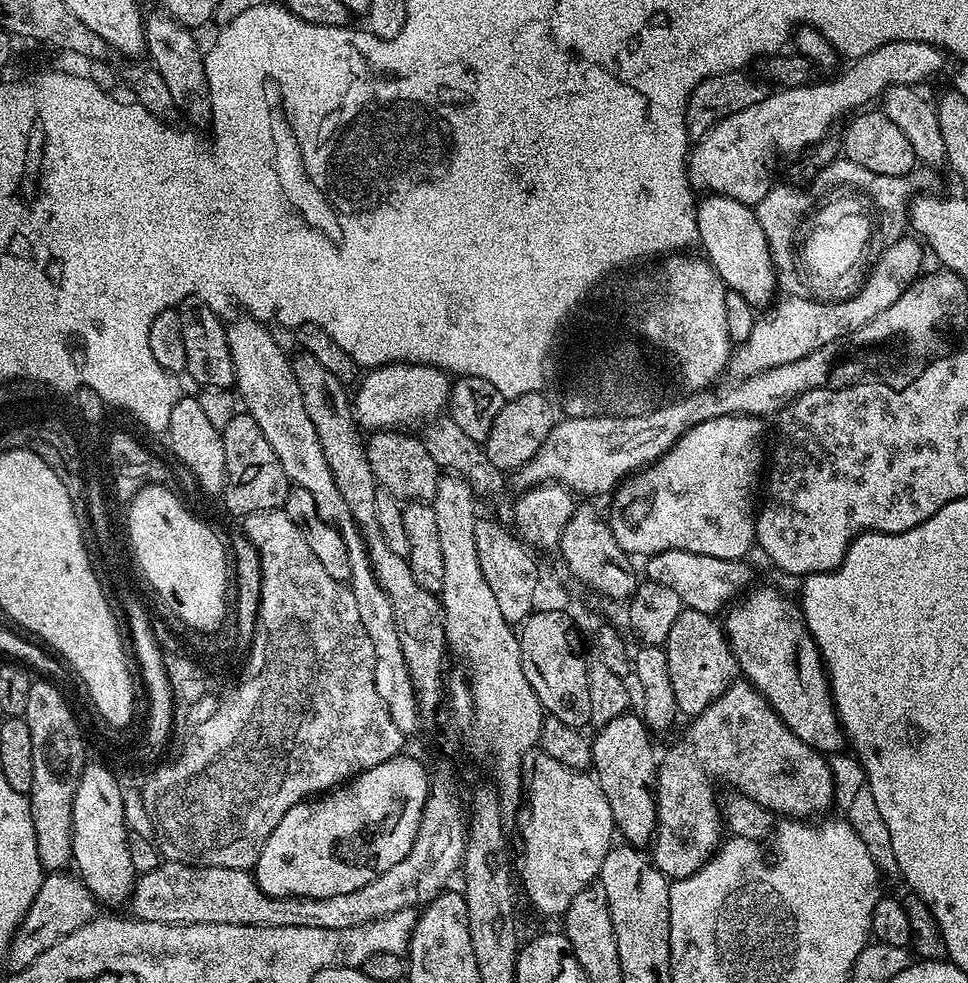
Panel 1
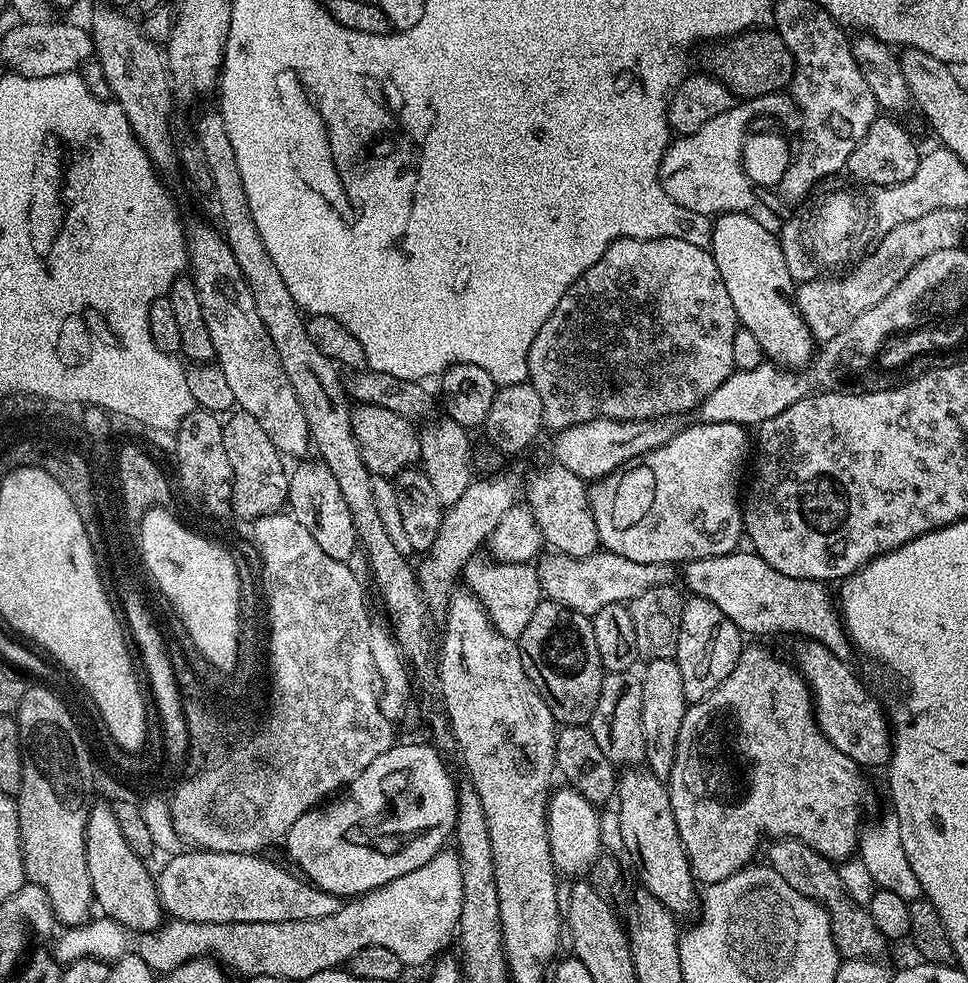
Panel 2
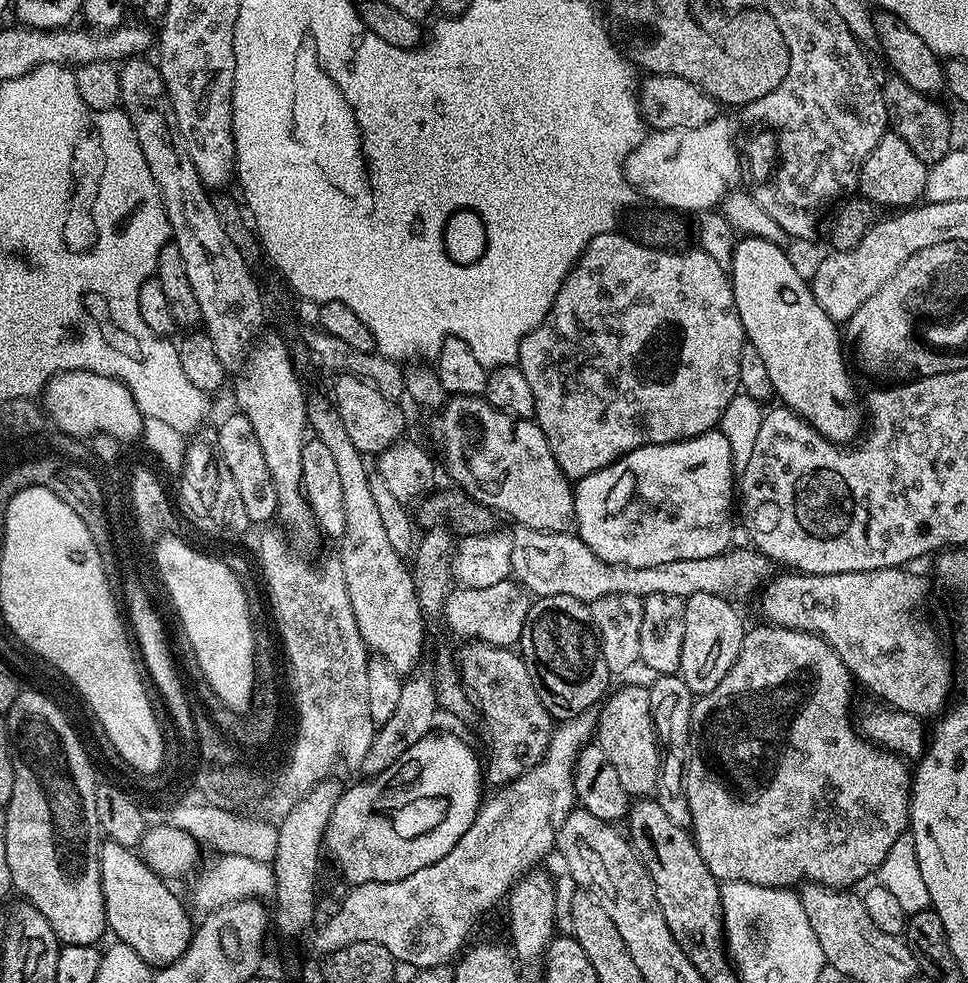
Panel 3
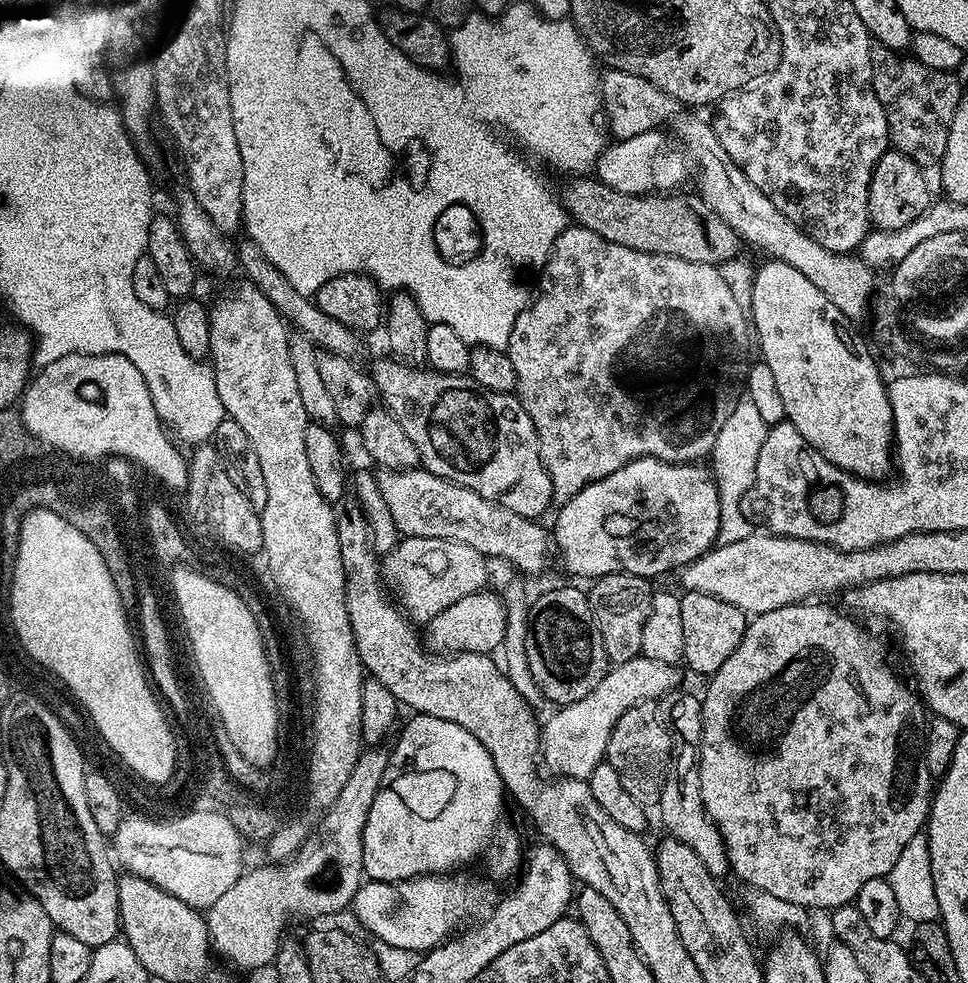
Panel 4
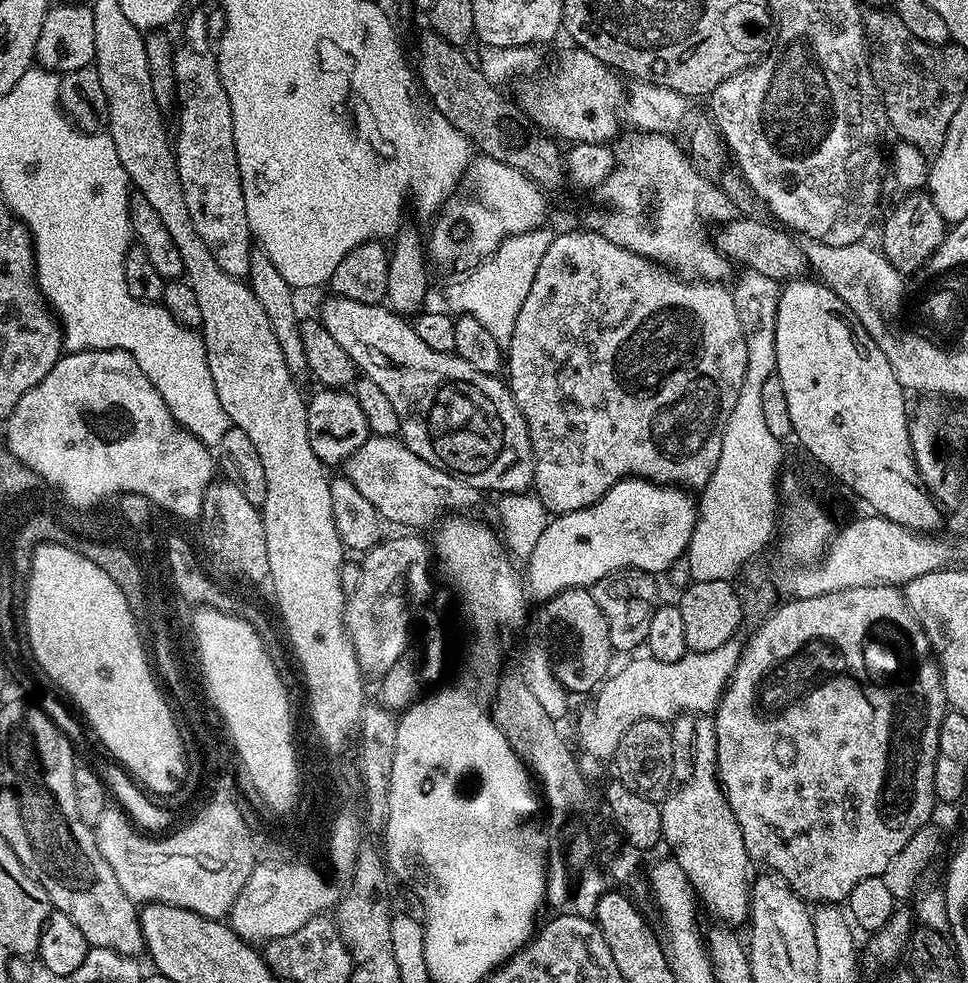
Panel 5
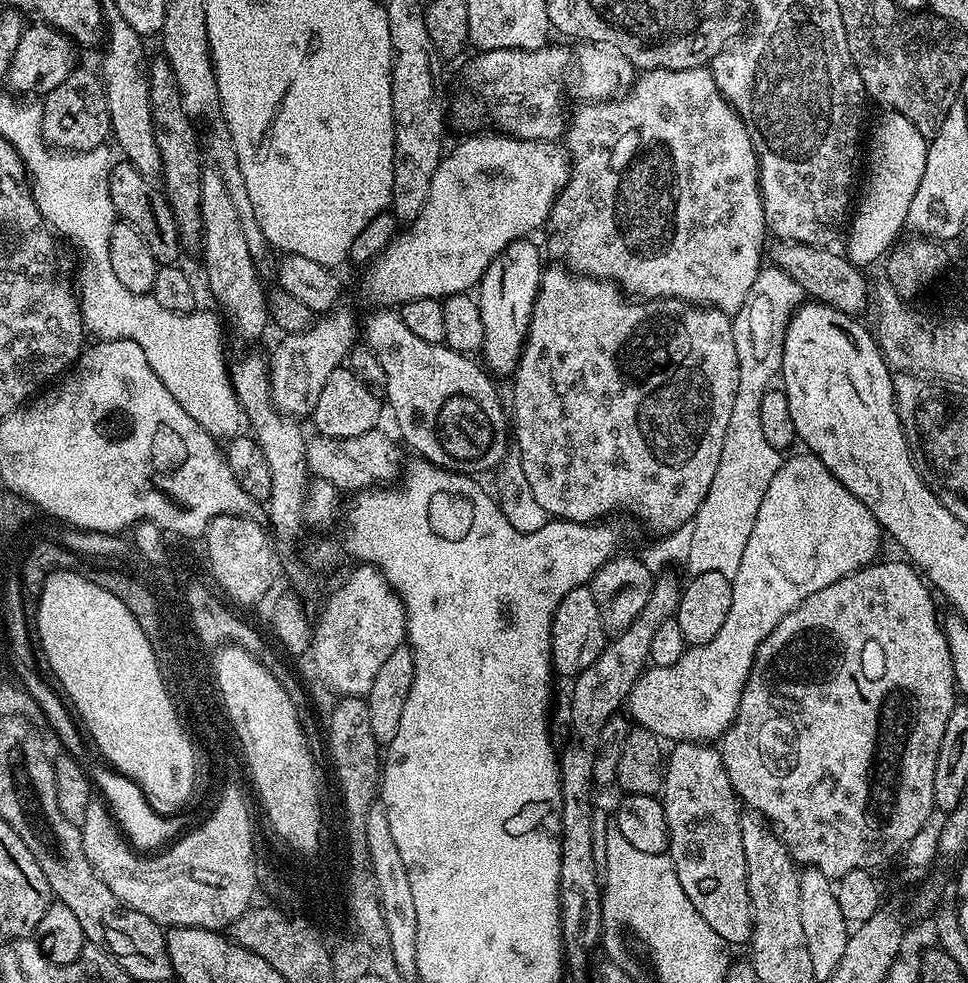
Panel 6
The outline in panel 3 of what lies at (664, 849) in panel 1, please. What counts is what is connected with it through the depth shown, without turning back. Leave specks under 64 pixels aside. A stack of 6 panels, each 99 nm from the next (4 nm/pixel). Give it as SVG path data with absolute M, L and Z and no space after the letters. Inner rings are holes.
M760 622L757 628L749 627L742 638L742 650L734 658L734 666L726 670L726 678L706 695L699 697L692 706L692 721L688 731L687 760L684 766L684 793L690 806L692 841L702 854L702 862L710 866L710 874L721 882L750 882L754 886L791 889L805 881L812 881L827 888L851 889L852 884L876 874L900 835L909 831L908 801L912 799L912 777L905 757L895 752L885 752L870 740L864 739L848 717L852 708L854 681L848 668L834 654L834 650L822 638L809 632L780 628L777 624Z

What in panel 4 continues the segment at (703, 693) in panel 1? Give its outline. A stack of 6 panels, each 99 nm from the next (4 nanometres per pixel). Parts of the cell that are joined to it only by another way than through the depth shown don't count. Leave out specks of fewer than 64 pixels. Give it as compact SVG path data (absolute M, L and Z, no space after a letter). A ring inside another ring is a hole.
M684 592L680 596L682 606L682 650L683 663L688 664L692 672L703 678L710 678L734 654L738 642L742 642L742 634L746 627L746 614L738 610L738 606L730 606L730 602L722 602L722 598L714 598L714 594L701 592Z

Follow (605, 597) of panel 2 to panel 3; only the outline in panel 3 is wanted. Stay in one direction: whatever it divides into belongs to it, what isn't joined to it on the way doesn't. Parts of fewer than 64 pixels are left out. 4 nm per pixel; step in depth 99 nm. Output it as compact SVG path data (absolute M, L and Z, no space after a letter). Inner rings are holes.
M517 527L515 531L512 536L512 576L536 598L558 594L566 594L570 598L578 598L585 602L597 600L606 594L634 594L643 597L650 594L678 594L685 598L694 594L718 594L737 598L736 596L748 596L752 591L753 595L774 572L773 561L751 546L736 546L724 555L714 558L682 558L674 562L662 562L662 566L631 568L625 564L602 562L575 534L539 532L533 528L521 527Z

